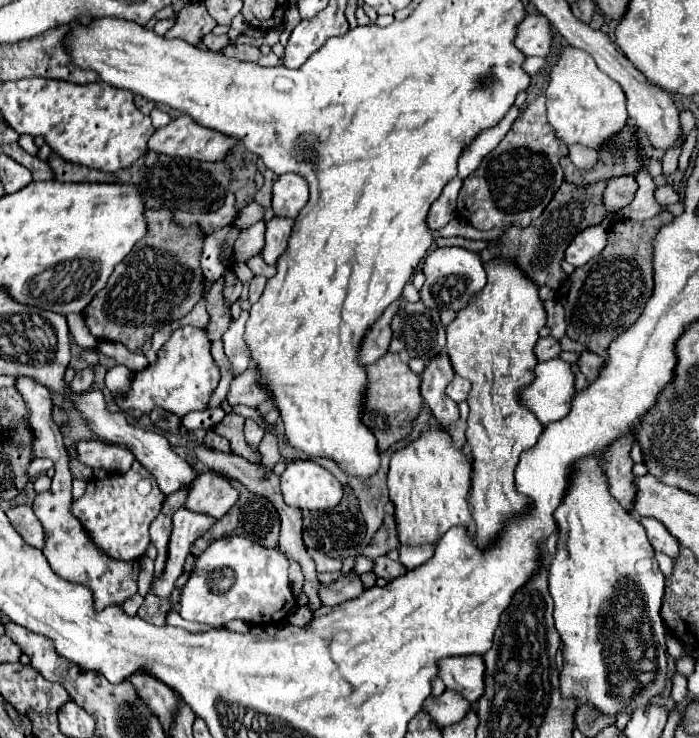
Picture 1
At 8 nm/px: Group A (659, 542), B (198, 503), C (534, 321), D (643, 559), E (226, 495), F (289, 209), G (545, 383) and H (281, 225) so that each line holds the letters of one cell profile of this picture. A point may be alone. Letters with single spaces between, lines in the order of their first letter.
A
B E
C
D
F
G
H

